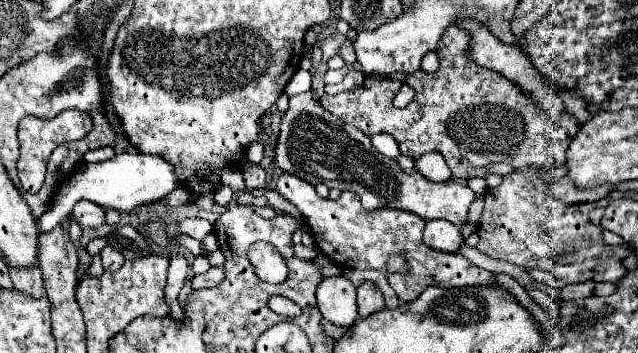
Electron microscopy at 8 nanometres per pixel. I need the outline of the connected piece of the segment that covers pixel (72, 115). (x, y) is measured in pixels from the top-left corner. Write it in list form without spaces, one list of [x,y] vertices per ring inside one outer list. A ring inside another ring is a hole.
[[[69,109],[59,113],[53,119],[41,121],[37,117],[25,117],[19,123],[19,145],[21,145],[21,157],[17,161],[17,171],[19,171],[19,181],[27,193],[37,193],[43,187],[45,181],[45,167],[49,161],[51,151],[67,141],[77,141],[83,139],[91,131],[91,117],[87,113],[81,113],[77,109]]]

